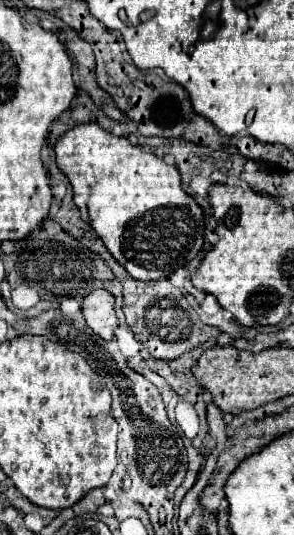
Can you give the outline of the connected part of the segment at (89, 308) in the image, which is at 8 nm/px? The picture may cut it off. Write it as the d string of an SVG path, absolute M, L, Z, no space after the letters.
M97 289L91 291L91 295L83 301L83 315L87 325L103 339L111 341L115 337L115 329L119 327L117 315L115 315L115 297L105 291Z

